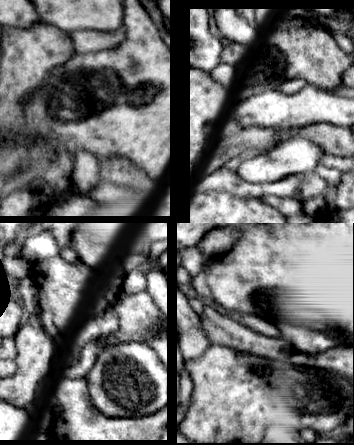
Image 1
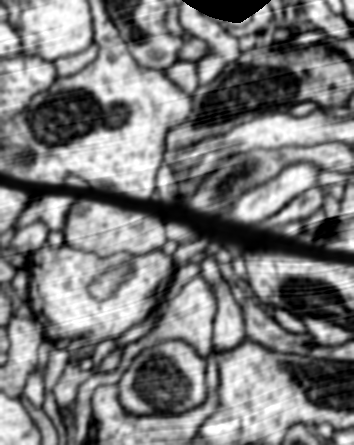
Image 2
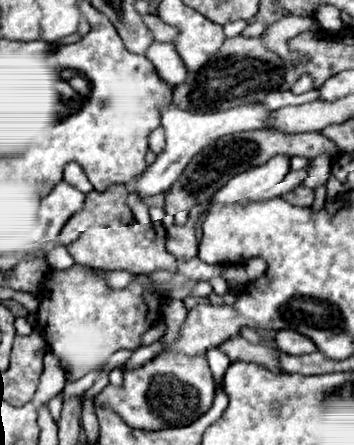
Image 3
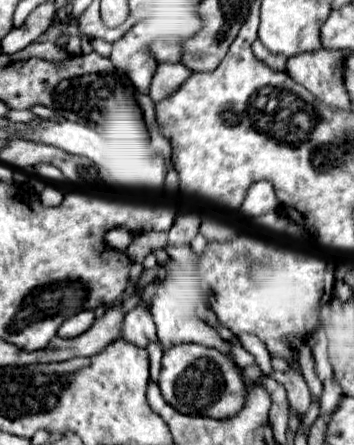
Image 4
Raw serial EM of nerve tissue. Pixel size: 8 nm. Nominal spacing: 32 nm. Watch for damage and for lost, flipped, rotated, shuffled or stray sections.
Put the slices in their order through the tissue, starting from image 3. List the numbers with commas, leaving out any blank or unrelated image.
3, 4, 2, 1

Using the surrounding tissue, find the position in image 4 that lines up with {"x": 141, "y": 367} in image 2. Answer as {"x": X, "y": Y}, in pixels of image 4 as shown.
{"x": 217, "y": 368}

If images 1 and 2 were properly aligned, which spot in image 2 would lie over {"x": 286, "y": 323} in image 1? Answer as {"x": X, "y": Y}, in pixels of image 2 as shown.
{"x": 310, "y": 317}

